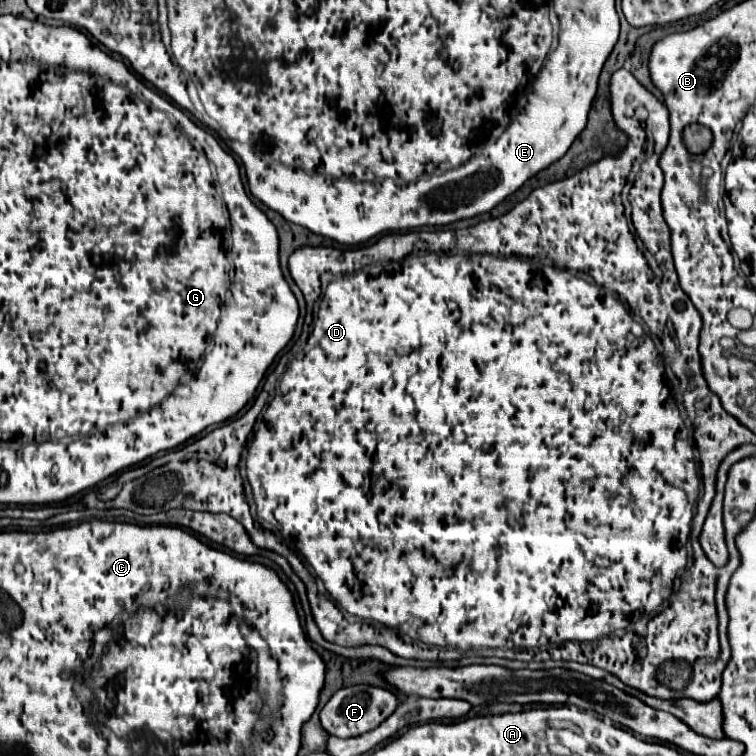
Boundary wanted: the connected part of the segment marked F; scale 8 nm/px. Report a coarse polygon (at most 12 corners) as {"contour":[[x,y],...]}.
{"contour":[[341,688],[319,712],[329,736],[377,728],[395,708],[385,688]]}

